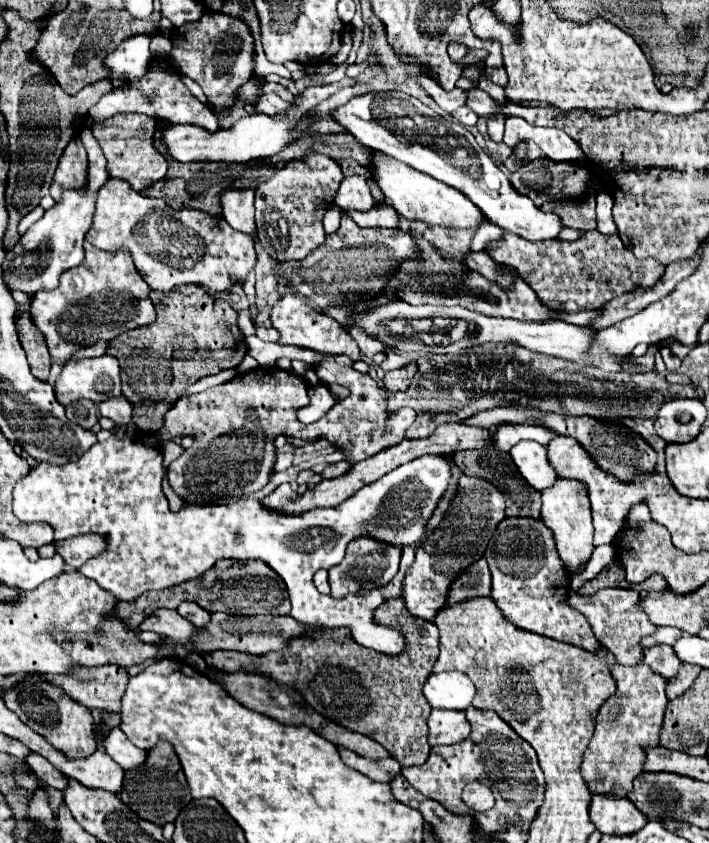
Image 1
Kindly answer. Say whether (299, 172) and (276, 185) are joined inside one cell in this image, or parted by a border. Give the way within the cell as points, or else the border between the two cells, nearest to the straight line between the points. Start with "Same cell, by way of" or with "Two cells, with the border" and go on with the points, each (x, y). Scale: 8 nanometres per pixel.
Same cell, by way of (287, 177)

